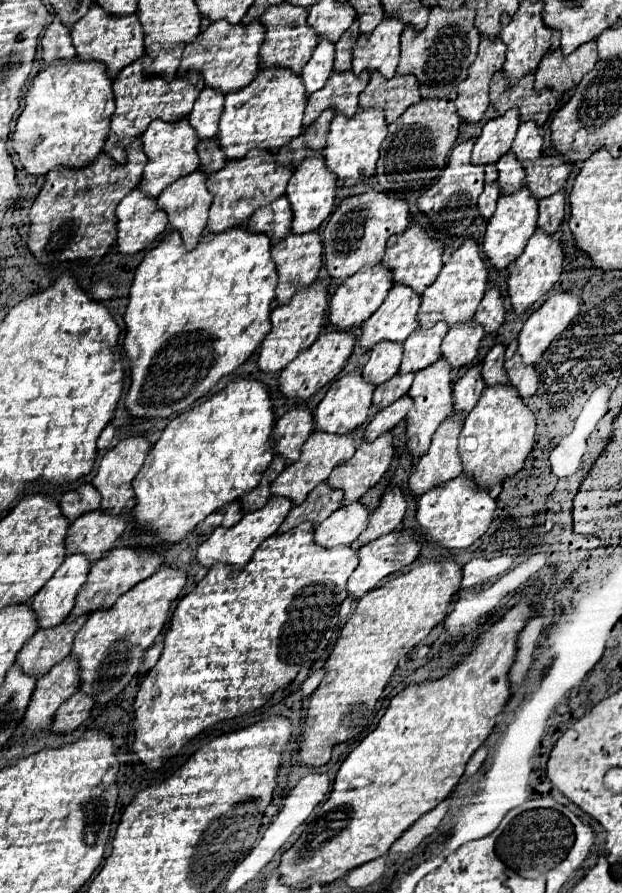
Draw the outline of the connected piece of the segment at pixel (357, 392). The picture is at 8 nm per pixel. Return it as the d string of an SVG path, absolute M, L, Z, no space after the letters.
M353 371L353 373L347 373L343 377L339 377L337 381L331 383L327 395L321 399L321 403L317 405L317 409L313 411L313 421L315 421L315 427L313 431L325 431L325 433L337 433L337 435L345 435L345 433L351 433L355 431L357 427L361 427L367 419L367 413L369 413L369 407L371 407L371 395L373 395L373 389L363 377L361 377L361 371Z

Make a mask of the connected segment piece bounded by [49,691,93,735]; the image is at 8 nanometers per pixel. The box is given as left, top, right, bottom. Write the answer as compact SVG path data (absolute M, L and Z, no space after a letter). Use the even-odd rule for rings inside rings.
M77 691L73 697L69 697L57 711L53 723L51 723L51 731L53 733L73 733L91 713L93 709L93 699L89 699L85 693Z

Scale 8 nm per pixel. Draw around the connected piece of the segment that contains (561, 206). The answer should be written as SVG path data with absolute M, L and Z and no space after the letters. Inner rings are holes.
M557 191L555 195L539 201L539 219L537 227L543 229L547 235L553 235L565 215L565 193Z

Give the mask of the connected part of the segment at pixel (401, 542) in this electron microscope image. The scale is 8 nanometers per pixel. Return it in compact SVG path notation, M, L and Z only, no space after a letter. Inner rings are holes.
M409 529L389 533L389 535L385 535L385 537L379 537L379 539L375 539L375 541L371 541L369 545L361 547L361 549L357 551L359 567L353 571L353 575L351 575L349 581L347 581L347 595L349 595L351 599L361 599L367 591L375 589L385 577L389 577L391 573L401 571L403 567L411 565L411 563L417 559L419 549L421 549L421 539L419 539L419 535L415 535L415 533L409 531Z

